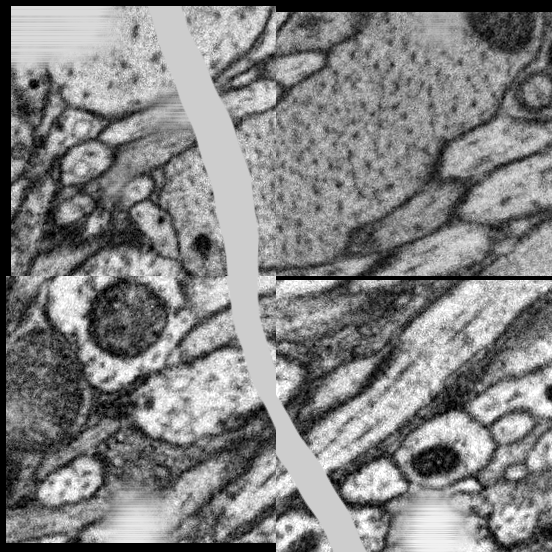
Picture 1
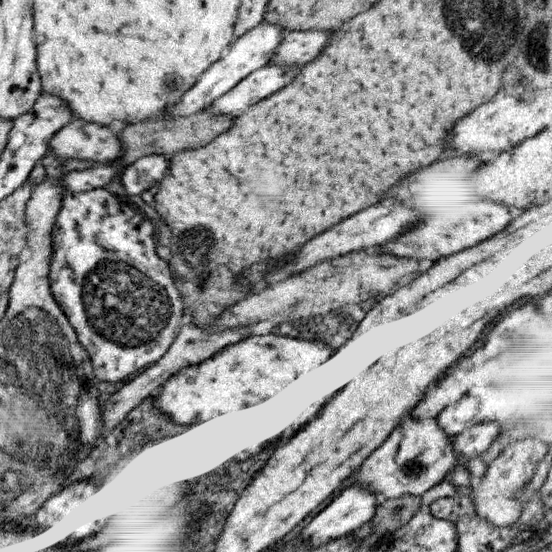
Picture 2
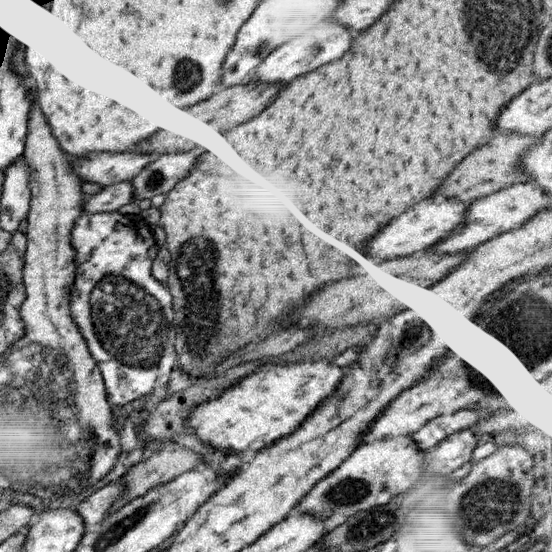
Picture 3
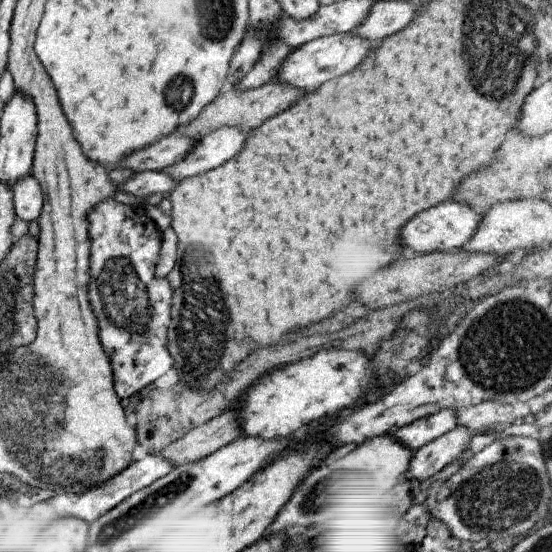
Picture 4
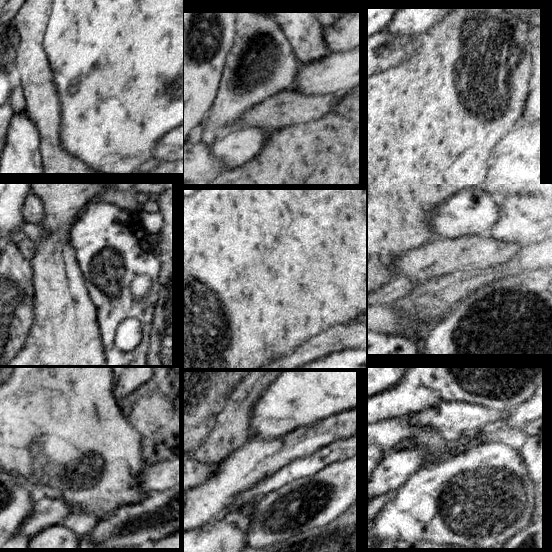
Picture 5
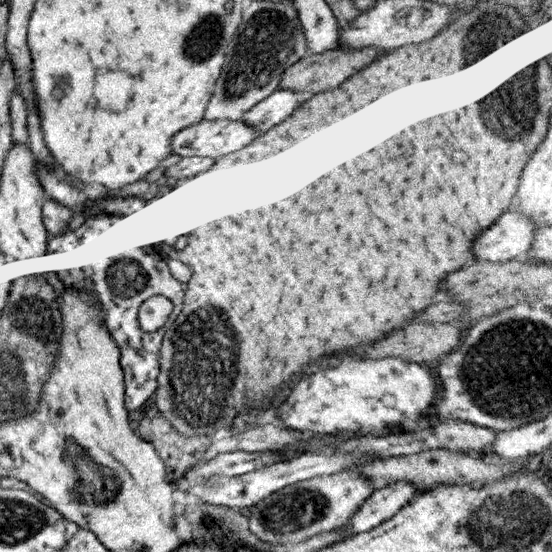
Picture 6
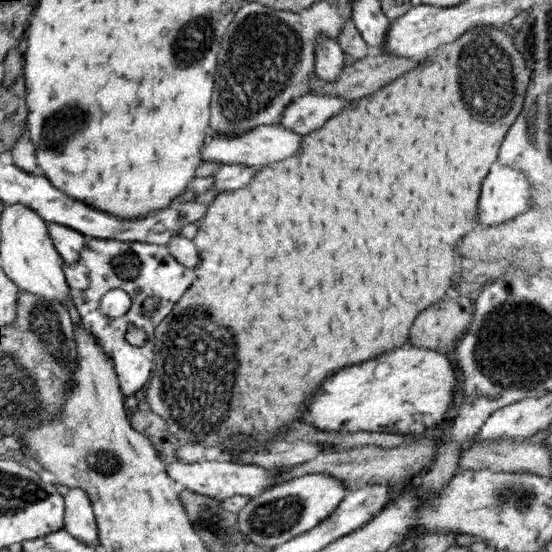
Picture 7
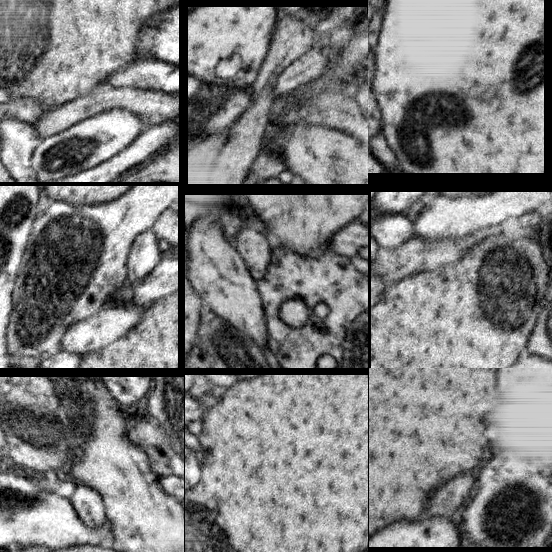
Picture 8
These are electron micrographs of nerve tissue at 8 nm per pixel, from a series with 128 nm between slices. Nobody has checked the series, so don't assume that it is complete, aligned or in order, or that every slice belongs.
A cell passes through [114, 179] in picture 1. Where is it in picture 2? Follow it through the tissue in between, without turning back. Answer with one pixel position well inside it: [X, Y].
[169, 136]

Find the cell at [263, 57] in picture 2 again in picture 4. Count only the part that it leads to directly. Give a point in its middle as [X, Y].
[344, 17]

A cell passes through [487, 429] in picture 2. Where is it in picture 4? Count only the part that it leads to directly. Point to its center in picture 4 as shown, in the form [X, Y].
[429, 459]

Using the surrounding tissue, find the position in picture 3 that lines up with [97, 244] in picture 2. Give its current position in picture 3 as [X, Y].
[100, 267]

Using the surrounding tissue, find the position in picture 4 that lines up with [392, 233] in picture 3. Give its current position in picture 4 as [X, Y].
[390, 236]

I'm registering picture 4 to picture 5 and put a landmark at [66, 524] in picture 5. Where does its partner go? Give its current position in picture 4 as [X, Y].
[74, 523]

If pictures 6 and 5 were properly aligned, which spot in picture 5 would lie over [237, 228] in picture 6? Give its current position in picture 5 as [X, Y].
[224, 212]

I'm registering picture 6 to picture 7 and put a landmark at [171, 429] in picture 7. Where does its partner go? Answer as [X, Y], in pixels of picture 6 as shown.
[173, 441]

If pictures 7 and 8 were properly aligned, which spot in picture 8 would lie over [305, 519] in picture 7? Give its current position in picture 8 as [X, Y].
[116, 145]

